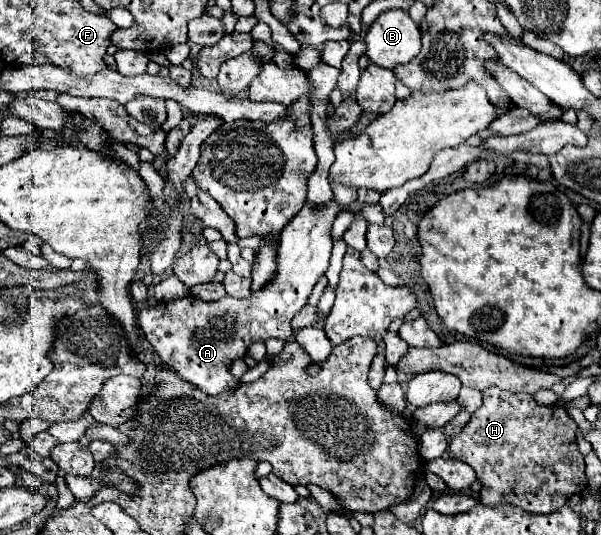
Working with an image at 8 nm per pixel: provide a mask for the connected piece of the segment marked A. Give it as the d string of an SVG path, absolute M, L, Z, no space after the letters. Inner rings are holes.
M338 201L326 205L306 203L304 209L284 227L280 233L280 247L276 257L276 277L270 285L252 293L246 299L222 297L214 303L200 301L198 297L184 297L174 301L162 301L152 309L142 309L138 315L140 327L146 339L152 343L162 363L174 369L182 379L196 385L206 395L218 395L234 391L238 381L230 377L230 361L242 359L246 349L254 341L266 341L270 337L290 339L292 317L306 305L318 279L326 273L332 251L332 223L340 211L362 215L368 223L384 225L384 213L380 203L352 201L348 207Z

